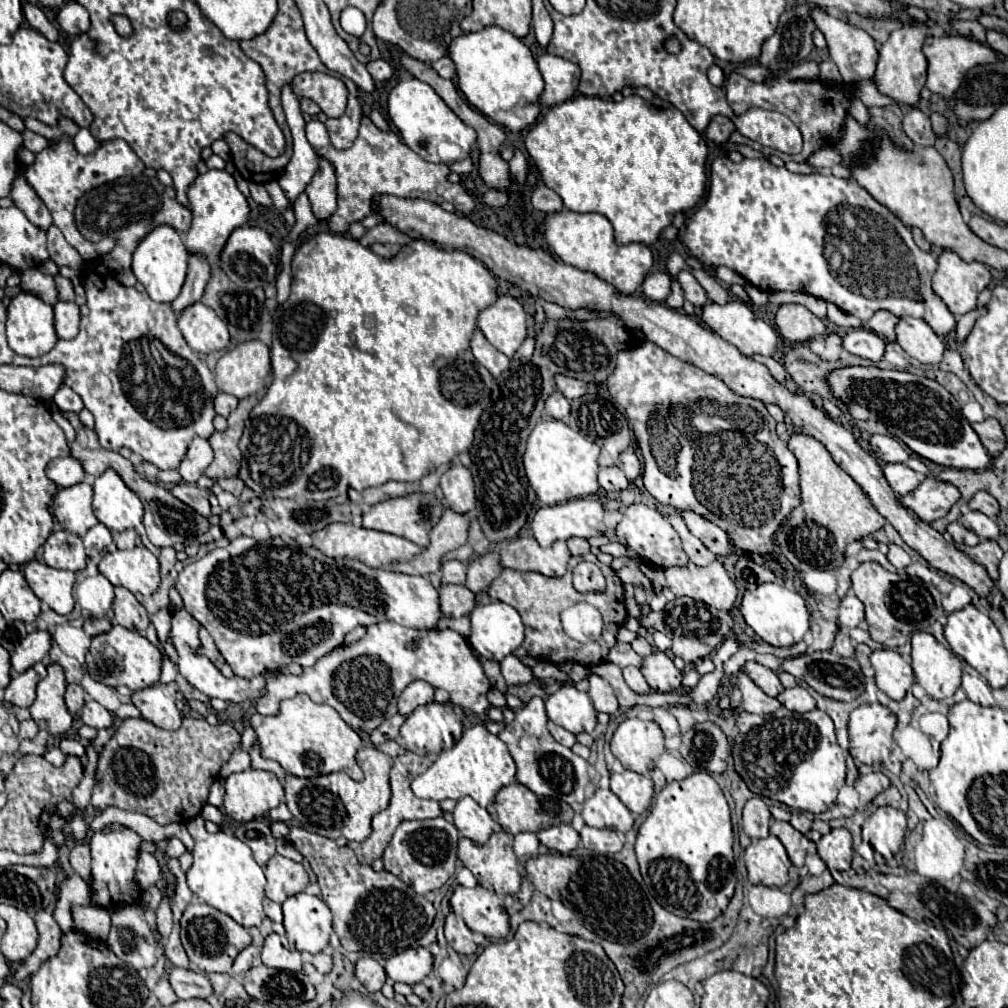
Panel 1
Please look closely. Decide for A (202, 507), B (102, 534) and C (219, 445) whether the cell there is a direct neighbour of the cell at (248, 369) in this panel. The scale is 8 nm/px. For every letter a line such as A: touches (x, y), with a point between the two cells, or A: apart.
A: apart
B: apart
C: touches (249, 395)

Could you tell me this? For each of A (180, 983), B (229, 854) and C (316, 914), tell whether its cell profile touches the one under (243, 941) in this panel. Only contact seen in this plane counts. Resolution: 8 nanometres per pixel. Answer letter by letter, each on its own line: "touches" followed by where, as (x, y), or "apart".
A: touches (200, 971)
B: touches (224, 913)
C: apart

